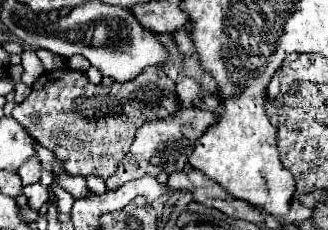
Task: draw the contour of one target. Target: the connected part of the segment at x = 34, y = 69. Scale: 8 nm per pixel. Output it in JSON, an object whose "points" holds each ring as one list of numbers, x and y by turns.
{"points":[[26,48,26,50,22,52,22,68,24,68,24,72,22,72,20,82,22,82,22,84,26,84,26,86,32,86,32,84,34,84,34,80,44,72,42,62,38,60,36,52,34,52,34,50,30,50,30,48]]}

